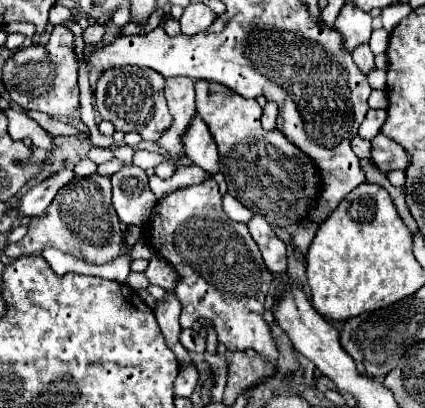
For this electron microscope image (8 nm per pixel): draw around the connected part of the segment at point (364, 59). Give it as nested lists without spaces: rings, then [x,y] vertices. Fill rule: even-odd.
[[[363,44],[361,48],[357,48],[357,52],[353,52],[353,62],[359,66],[359,70],[367,76],[371,70],[375,70],[375,62],[373,62],[373,52],[369,50],[367,44]]]

